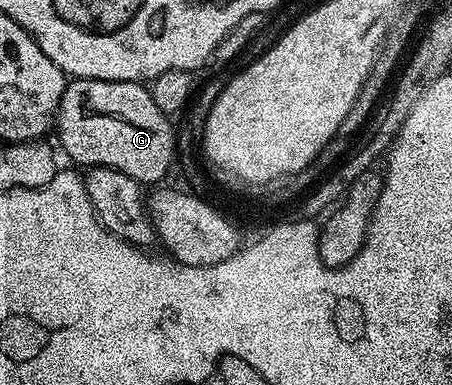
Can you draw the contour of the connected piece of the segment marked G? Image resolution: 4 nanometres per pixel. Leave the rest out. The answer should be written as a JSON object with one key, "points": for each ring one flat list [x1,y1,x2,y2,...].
{"points":[[72,79,64,86,60,107,56,111,55,132,60,132,59,148,72,161,83,167,101,165,122,171,141,186,155,186,168,173,176,151,176,134,169,114,158,111,151,92,138,81,89,81]]}

